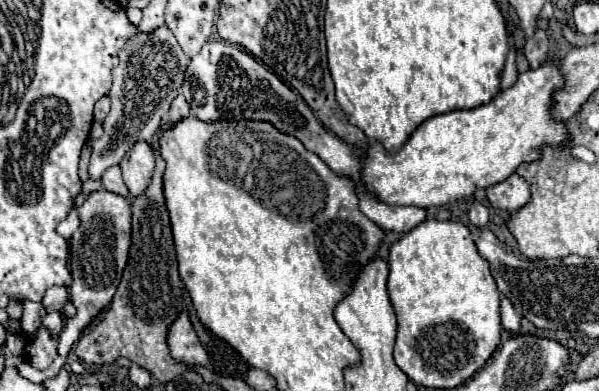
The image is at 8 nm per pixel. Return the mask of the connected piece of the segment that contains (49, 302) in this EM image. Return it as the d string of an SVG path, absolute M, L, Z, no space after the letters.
M49 287L43 295L43 307L49 311L49 309L55 309L55 311L61 311L63 305L69 301L69 293L65 287Z

